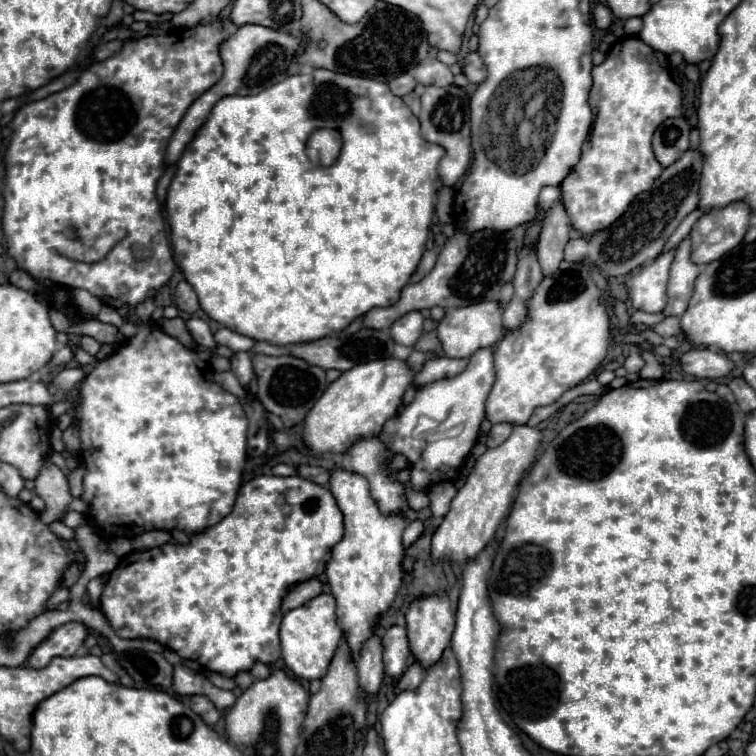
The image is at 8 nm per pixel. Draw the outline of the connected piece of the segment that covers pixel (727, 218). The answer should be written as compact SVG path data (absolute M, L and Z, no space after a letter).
M742 201L704 213L690 231L692 261L704 265L720 259L744 239L748 221L750 209Z

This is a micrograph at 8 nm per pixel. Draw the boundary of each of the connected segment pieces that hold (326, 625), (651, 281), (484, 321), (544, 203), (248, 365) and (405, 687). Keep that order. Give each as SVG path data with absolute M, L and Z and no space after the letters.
M322 593L308 603L288 611L280 625L280 645L282 645L282 659L286 667L298 679L322 679L328 671L328 665L338 649L342 639L342 631L336 625L336 601L332 595Z
M676 249L664 251L656 261L642 265L638 273L628 275L626 291L634 309L640 309L646 313L660 313L664 309L668 271L674 259L674 251Z
M482 301L482 303L468 305L468 307L458 307L458 309L446 313L446 317L438 323L436 333L438 333L438 339L442 341L442 349L448 357L470 357L478 349L492 347L504 337L502 307L498 301Z
M544 187L540 193L540 207L544 211L550 211L560 199L560 189L558 187Z
M240 351L240 353L234 353L230 357L230 365L232 365L232 371L234 375L238 377L238 381L242 383L242 387L248 387L250 379L254 377L254 367L252 367L252 355L246 353L246 351Z
M414 663L398 681L398 691L412 691L412 689L418 689L420 687L420 681L424 679L424 669Z

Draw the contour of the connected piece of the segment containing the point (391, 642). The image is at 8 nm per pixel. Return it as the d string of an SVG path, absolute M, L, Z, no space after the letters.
M394 625L382 635L384 645L384 669L390 677L400 677L406 661L410 657L410 647L406 639L406 627Z

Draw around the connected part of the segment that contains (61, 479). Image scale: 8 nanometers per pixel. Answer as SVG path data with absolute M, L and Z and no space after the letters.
M46 461L34 479L34 493L44 499L46 511L40 515L40 519L48 525L52 521L62 519L72 495L68 491L68 481L66 475L56 467L52 461Z

